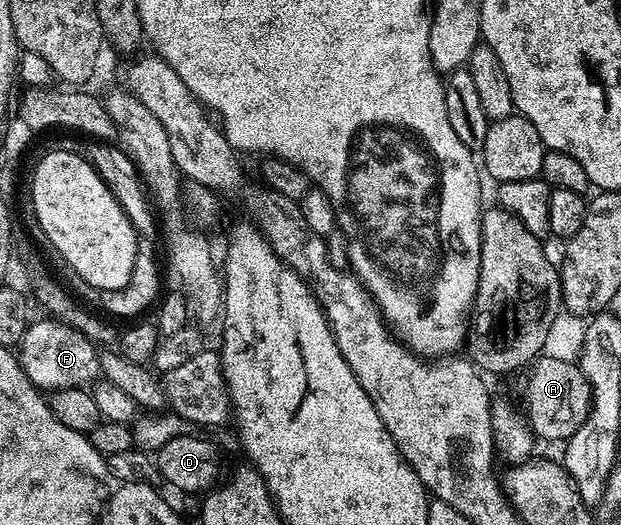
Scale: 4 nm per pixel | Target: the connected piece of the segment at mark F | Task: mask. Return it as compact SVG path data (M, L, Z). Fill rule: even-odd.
M40 318L41 320L35 322L32 321L26 330L25 336L22 337L22 340L19 342L19 345L17 347L17 357L19 359L19 363L22 364L22 370L25 372L27 376L29 376L30 382L38 387L40 391L43 392L54 392L57 390L68 390L71 387L77 387L79 389L84 389L85 387L88 387L89 385L92 385L93 383L96 383L100 376L102 375L102 370L100 368L100 360L99 360L99 350L95 343L90 341L88 338L86 338L81 332L77 331L77 329L67 326L65 324L61 324L60 322L56 321L55 319L48 319L48 318Z

